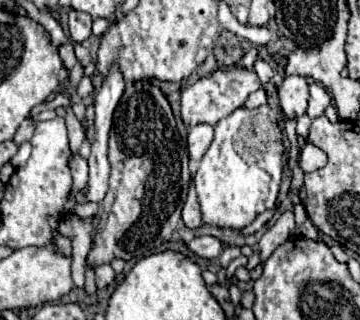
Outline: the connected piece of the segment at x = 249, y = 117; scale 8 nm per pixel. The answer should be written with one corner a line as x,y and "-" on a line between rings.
265,104
255,110
239,108
215,124
215,138
193,176
203,222
217,228
241,230
259,214
275,208
283,174
283,132
275,112

